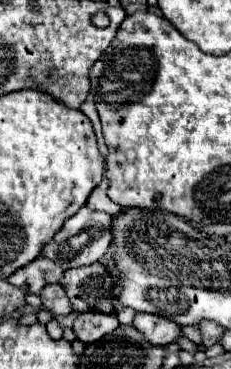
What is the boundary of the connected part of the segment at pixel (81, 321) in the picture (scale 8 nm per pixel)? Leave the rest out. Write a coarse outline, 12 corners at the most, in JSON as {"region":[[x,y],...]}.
{"region":[[80,313],[74,333],[94,343],[118,327],[116,313]]}

